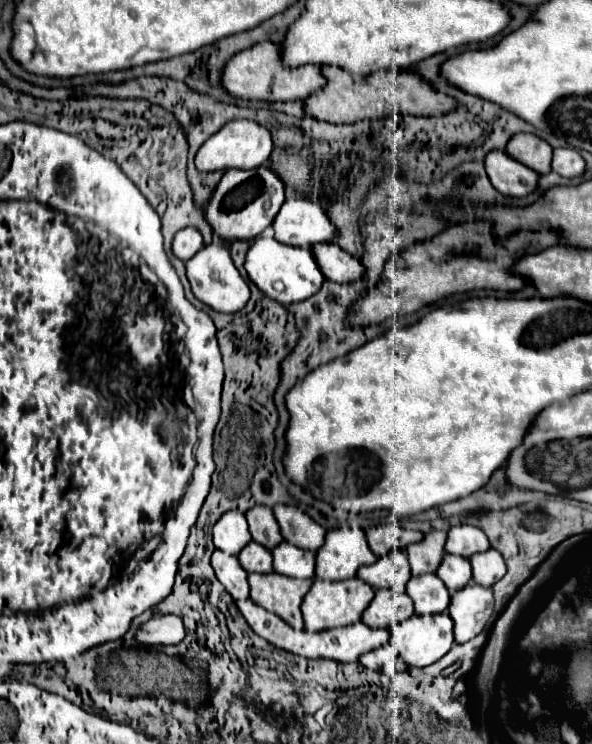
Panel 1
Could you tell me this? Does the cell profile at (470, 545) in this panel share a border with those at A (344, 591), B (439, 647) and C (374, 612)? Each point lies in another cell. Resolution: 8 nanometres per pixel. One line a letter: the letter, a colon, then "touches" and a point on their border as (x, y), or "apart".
A: apart
B: apart
C: apart

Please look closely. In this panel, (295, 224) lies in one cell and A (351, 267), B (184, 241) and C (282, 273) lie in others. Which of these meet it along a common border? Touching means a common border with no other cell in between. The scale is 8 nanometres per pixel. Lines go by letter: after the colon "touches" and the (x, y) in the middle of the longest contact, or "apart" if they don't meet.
A: touches (319, 242)
B: apart
C: touches (289, 245)

